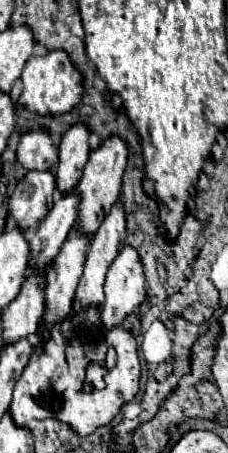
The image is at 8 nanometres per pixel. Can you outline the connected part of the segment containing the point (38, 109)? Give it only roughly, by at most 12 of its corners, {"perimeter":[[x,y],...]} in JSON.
{"perimeter":[[66,50],[30,58],[18,104],[64,114],[84,94]]}

